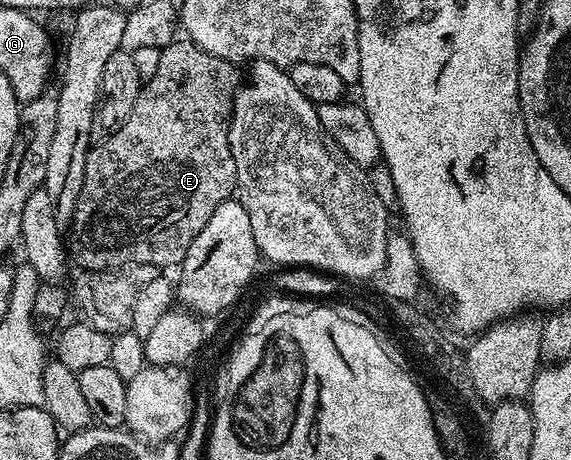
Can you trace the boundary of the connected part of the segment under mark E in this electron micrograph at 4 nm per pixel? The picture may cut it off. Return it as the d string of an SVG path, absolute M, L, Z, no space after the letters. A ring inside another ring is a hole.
M175 39L162 46L157 57L154 74L145 78L136 107L124 119L124 127L99 140L86 155L84 187L80 187L80 199L76 199L74 214L68 222L68 257L79 265L79 270L122 271L132 264L181 266L188 247L192 247L192 239L212 219L212 211L231 200L235 192L236 159L232 159L228 143L234 95L226 93L224 83L216 85L216 65L212 63L208 71L208 54L189 39Z

